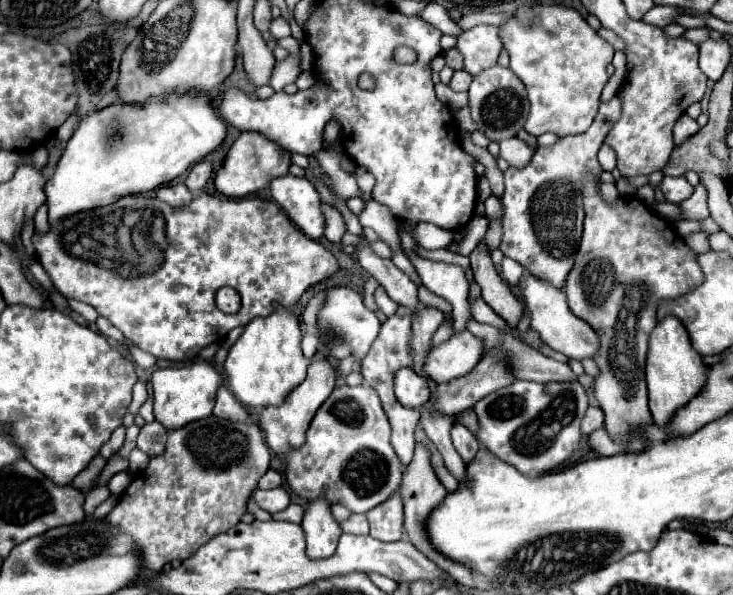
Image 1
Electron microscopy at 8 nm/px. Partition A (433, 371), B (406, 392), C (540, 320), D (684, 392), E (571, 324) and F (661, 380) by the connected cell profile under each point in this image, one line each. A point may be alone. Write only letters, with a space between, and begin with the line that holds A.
A
B
C E
D F

